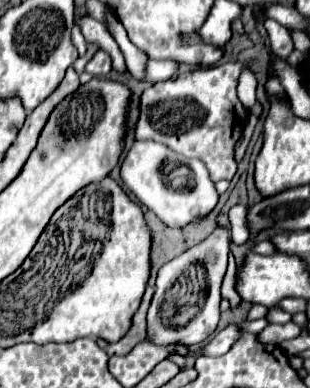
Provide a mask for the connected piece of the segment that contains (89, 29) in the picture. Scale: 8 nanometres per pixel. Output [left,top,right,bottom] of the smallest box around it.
[81,17,127,73]

